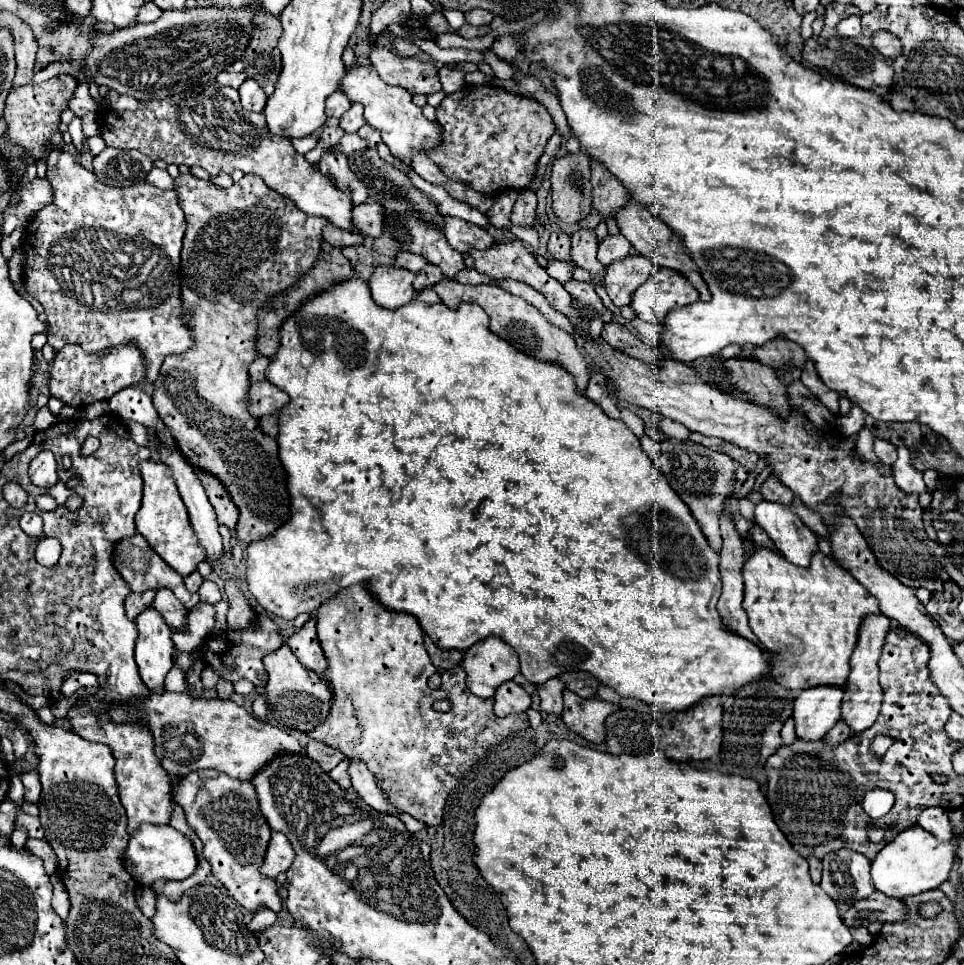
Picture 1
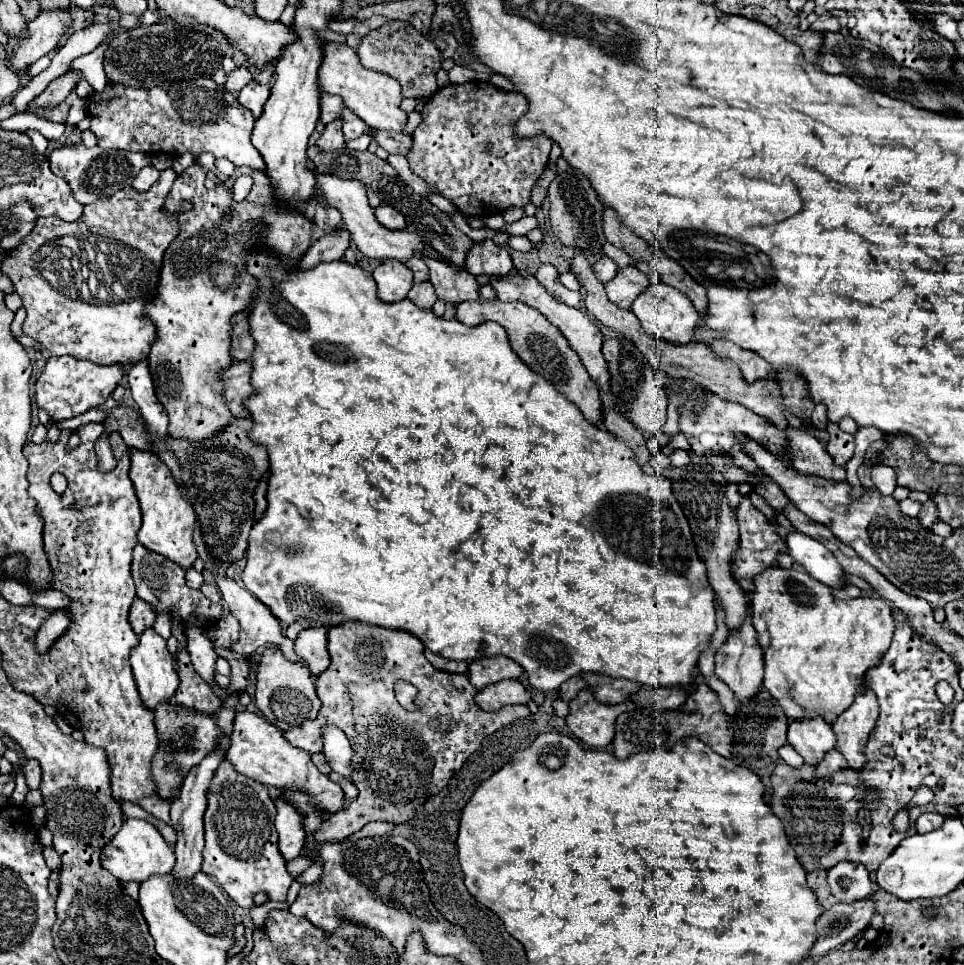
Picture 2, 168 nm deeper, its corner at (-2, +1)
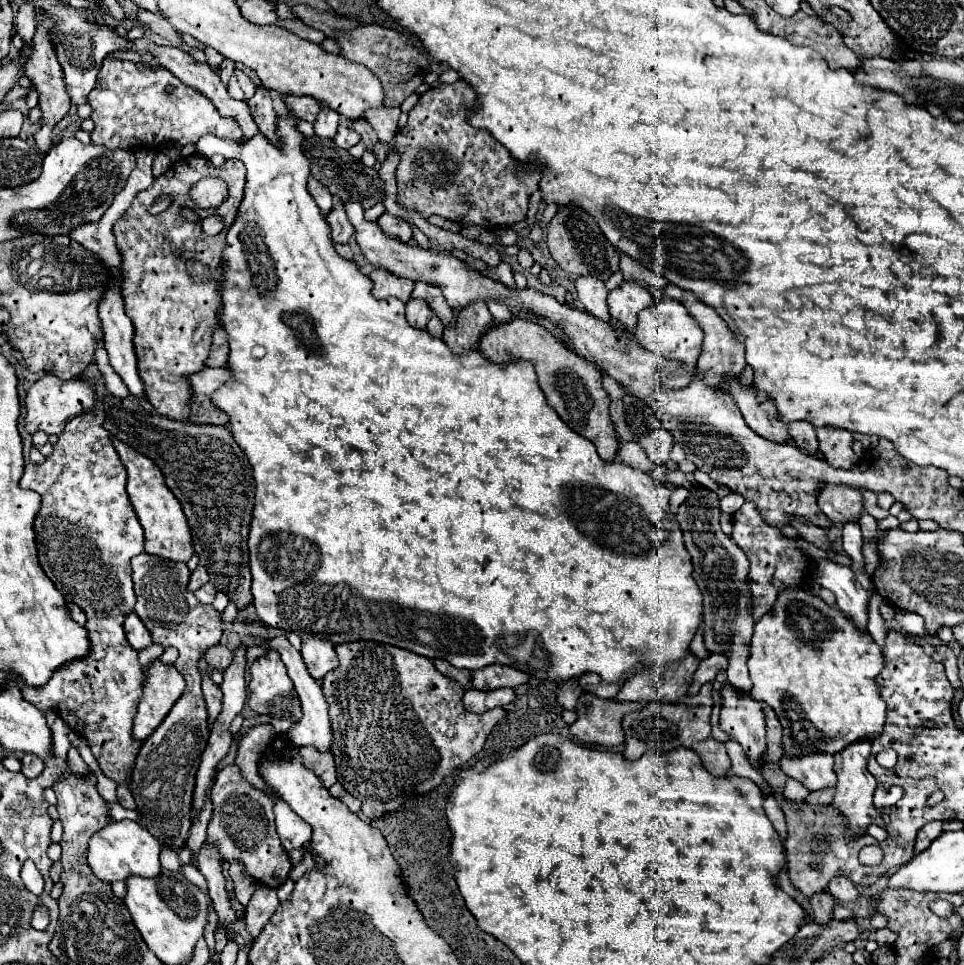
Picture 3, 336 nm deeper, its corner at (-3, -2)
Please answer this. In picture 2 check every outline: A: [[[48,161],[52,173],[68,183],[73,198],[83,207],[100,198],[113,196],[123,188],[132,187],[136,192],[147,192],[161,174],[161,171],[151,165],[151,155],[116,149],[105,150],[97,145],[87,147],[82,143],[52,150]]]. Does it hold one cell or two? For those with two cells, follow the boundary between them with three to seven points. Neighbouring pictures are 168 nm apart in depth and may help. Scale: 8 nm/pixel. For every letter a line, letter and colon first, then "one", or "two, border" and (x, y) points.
A: two, border (150, 165), (146, 165), (133, 178), (131, 186)

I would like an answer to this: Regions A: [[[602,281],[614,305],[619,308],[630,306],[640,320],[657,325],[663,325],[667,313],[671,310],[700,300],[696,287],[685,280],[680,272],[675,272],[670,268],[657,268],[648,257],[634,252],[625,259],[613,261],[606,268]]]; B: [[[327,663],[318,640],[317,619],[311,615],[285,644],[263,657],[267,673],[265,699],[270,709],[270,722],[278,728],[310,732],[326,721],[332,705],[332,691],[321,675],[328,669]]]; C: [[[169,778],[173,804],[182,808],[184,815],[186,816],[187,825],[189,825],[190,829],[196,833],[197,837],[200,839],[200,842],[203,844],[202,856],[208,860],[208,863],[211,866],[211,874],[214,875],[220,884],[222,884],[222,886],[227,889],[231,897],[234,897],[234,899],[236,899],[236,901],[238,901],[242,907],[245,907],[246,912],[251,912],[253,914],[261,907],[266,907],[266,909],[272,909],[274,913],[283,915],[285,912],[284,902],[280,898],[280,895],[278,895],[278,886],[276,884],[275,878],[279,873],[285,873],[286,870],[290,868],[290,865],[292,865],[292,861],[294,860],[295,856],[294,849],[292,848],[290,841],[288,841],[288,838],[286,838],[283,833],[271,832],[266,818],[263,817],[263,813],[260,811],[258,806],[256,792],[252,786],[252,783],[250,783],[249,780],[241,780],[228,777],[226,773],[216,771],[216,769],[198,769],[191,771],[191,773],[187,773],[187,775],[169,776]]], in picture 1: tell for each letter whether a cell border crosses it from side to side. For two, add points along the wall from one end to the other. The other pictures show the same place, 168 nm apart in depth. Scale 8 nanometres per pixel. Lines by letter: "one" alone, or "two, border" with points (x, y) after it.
A: two, border (657, 268), (633, 293), (629, 305)
B: two, border (285, 644), (306, 667), (311, 668), (320, 676)
C: two, border (272, 832), (258, 870), (265, 876), (274, 879)

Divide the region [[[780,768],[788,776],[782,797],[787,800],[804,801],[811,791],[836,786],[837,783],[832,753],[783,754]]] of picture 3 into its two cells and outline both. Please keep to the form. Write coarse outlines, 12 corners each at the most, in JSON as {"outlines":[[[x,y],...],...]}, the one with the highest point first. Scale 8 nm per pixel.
{"outlines":[[[832,753],[783,754],[780,768],[809,792],[836,786]],[[787,777],[782,798],[804,801],[810,793],[801,781]]]}

